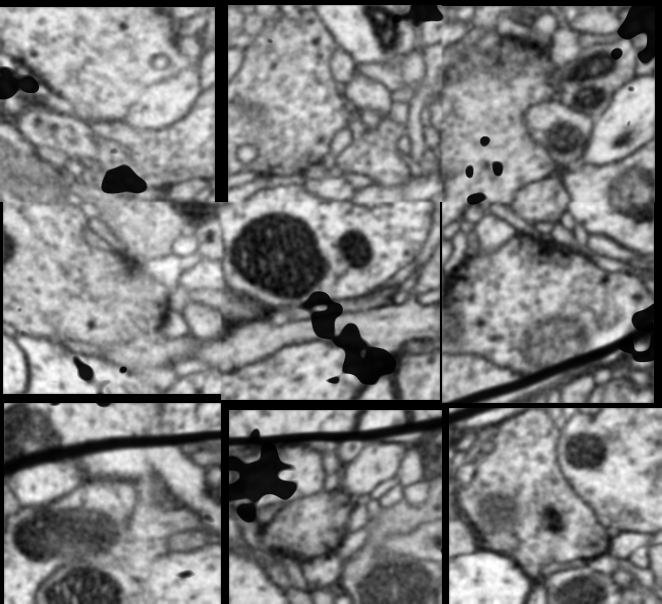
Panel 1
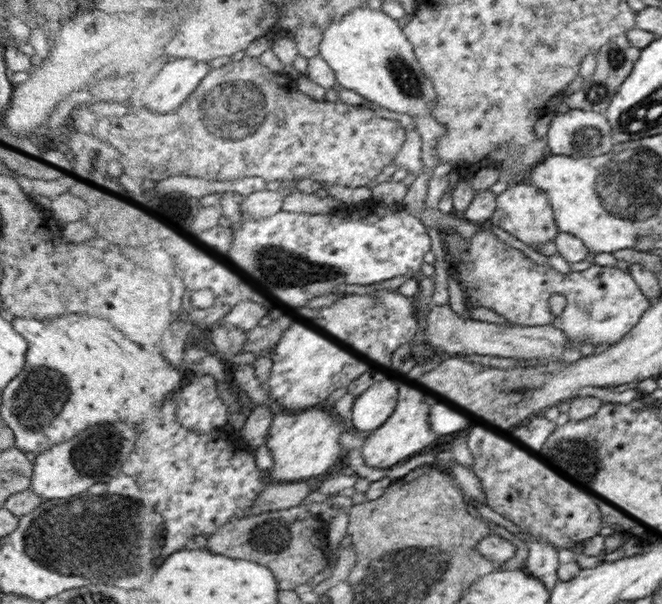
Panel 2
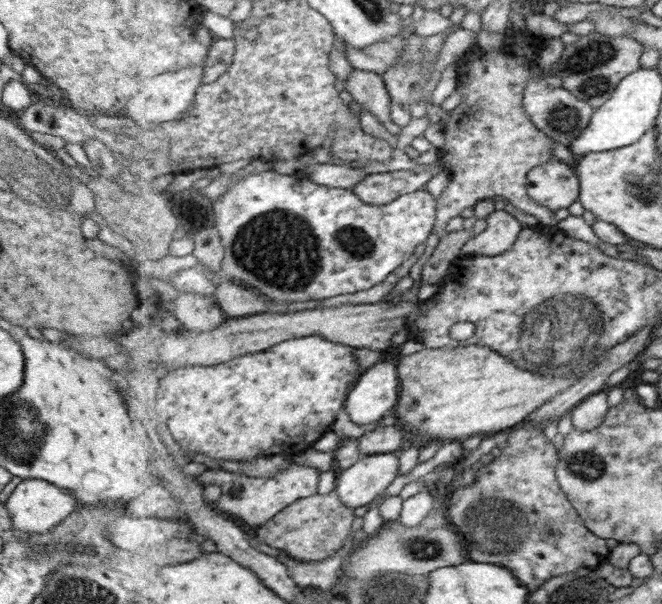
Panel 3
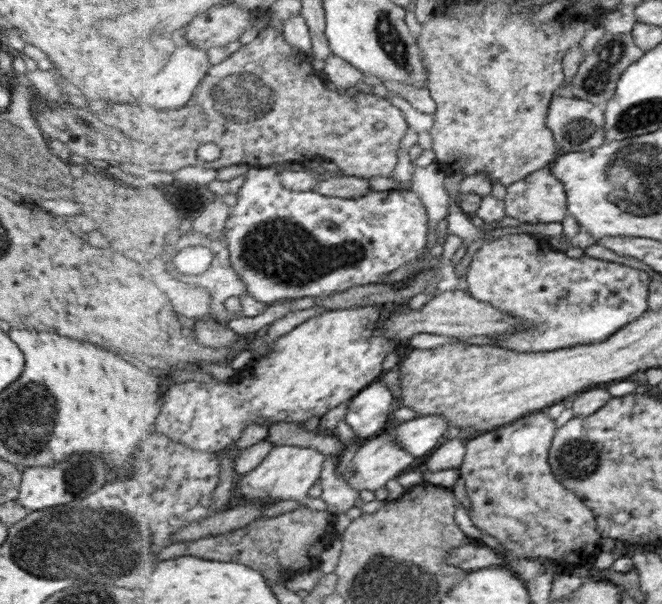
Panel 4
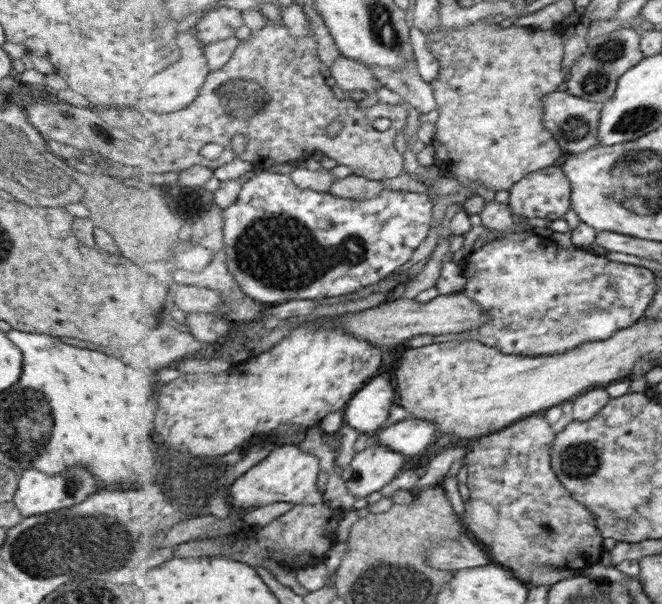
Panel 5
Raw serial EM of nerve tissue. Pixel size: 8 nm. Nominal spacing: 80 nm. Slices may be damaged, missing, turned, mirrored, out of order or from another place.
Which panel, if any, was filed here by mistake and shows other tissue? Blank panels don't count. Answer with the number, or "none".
none

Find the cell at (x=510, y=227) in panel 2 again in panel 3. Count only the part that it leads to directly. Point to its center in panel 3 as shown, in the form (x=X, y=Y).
(x=555, y=185)

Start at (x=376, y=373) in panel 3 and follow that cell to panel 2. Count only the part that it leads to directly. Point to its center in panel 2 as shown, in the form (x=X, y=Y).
(x=375, y=407)

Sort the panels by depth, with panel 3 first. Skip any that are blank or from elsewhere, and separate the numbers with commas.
3, 1, 5, 4, 2

